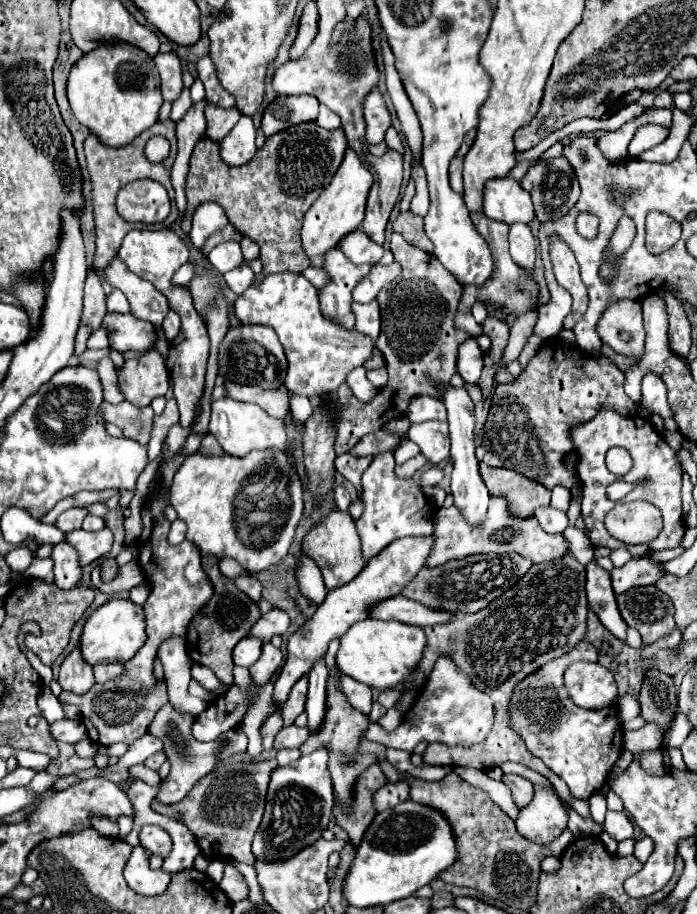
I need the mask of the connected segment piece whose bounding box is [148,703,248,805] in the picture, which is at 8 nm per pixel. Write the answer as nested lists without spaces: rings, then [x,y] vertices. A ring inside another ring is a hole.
[[[166,703],[156,715],[154,721],[148,727],[148,733],[154,735],[156,739],[162,741],[164,745],[164,753],[170,761],[170,773],[162,779],[160,783],[160,791],[156,793],[156,801],[164,803],[164,805],[174,805],[178,801],[182,801],[186,797],[186,793],[202,779],[206,777],[210,771],[216,769],[218,763],[232,759],[234,755],[242,755],[246,753],[246,745],[248,745],[248,737],[244,733],[224,733],[222,735],[222,743],[200,743],[192,737],[192,713],[182,713],[178,711],[172,703]]]

